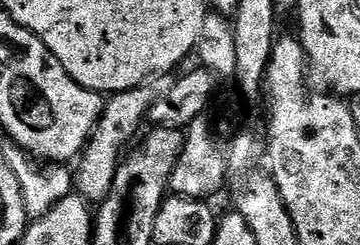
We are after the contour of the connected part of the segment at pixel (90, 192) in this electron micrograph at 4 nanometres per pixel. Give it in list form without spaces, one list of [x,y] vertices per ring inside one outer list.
[[[148,87],[133,88],[130,91],[116,92],[112,94],[107,100],[104,113],[101,115],[100,121],[97,123],[96,129],[90,136],[89,142],[86,144],[84,151],[78,160],[78,169],[75,169],[74,184],[76,192],[90,204],[95,203],[104,204],[113,193],[113,187],[117,181],[117,173],[121,166],[123,149],[128,145],[129,141],[138,133],[142,123],[146,122],[149,110],[152,107],[157,93]]]

